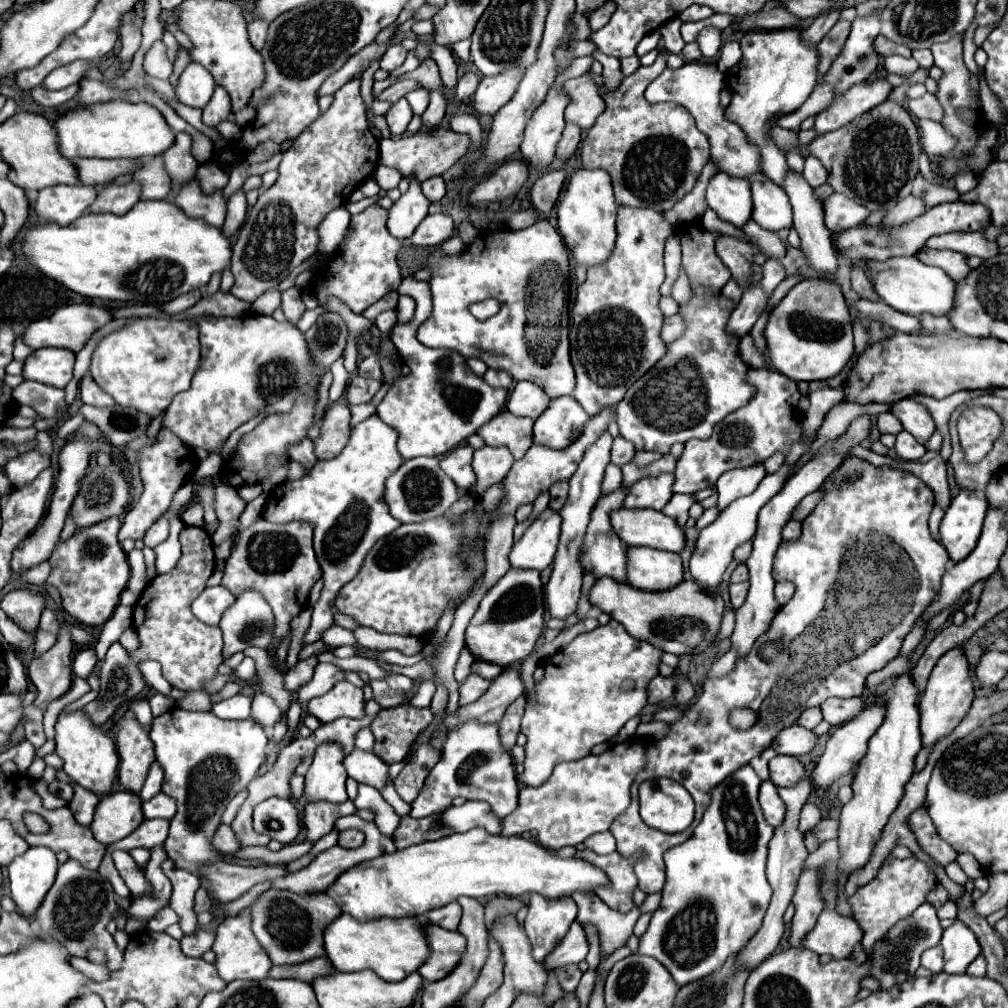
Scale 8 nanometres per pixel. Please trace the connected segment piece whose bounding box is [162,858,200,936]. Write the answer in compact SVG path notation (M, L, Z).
M170 858L162 862L162 872L172 882L172 898L170 908L180 916L180 928L186 936L196 934L196 912L194 912L194 894L200 888L200 878L192 876L192 872L184 872Z

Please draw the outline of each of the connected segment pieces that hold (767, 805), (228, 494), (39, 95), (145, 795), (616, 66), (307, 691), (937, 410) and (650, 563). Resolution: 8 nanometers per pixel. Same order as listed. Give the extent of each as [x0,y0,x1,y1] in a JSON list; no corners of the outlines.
[[760,780,786,828],[213,484,246,546],[34,84,80,106],[138,762,162,800],[592,50,624,90],[298,664,344,716],[916,390,990,460],[628,548,684,592]]

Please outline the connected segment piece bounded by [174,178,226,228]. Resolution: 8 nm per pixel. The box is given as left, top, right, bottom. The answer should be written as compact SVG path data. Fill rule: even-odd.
M196 178L186 180L180 184L180 190L174 198L176 206L180 206L188 216L204 218L208 224L222 228L226 218L226 200L222 196L222 190L216 190L212 194L204 194L200 190L200 184Z

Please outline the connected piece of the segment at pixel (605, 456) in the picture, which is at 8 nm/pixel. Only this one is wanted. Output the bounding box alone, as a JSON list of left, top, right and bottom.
[546,432,612,618]

